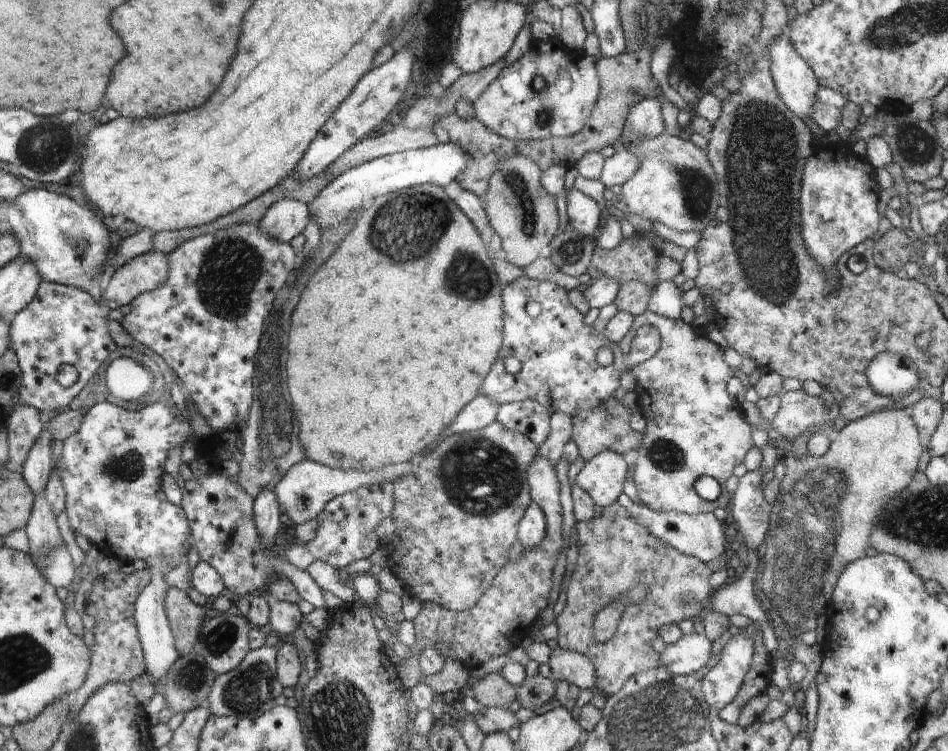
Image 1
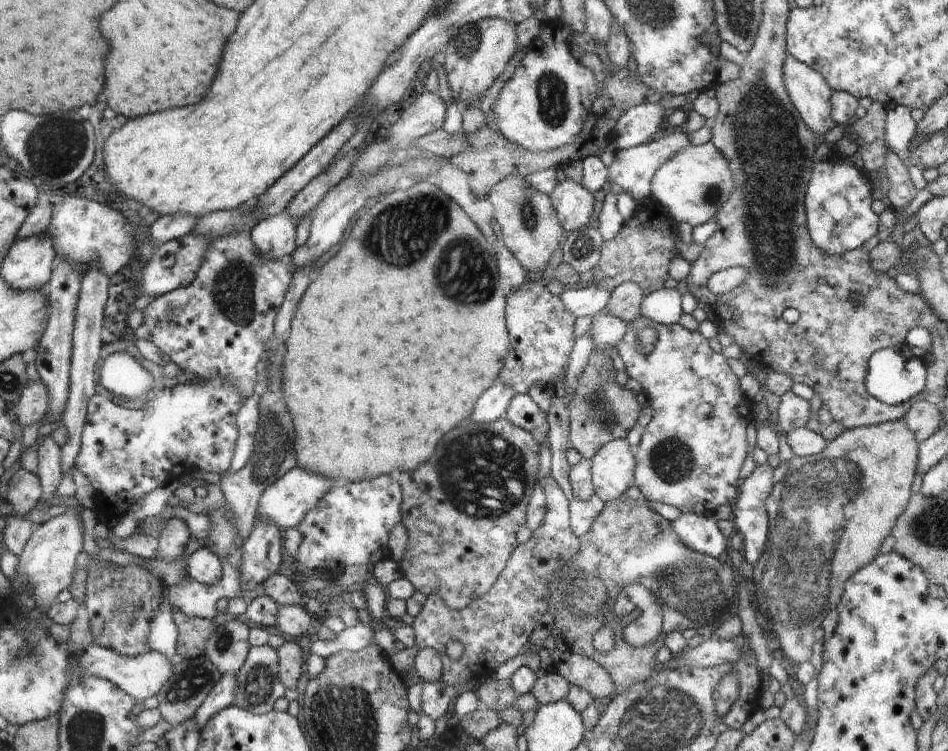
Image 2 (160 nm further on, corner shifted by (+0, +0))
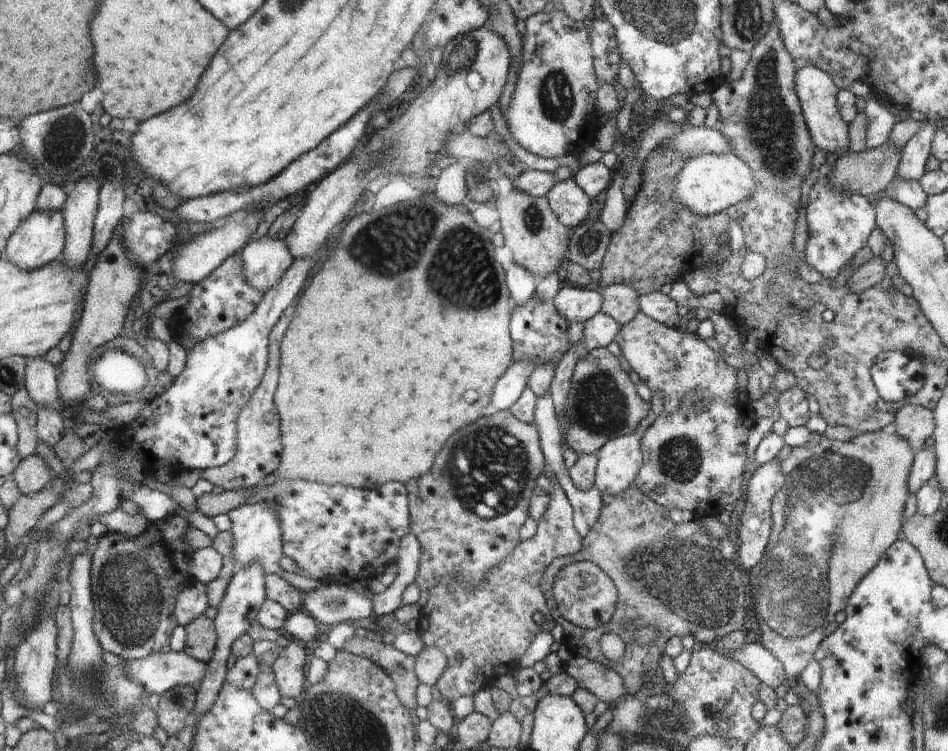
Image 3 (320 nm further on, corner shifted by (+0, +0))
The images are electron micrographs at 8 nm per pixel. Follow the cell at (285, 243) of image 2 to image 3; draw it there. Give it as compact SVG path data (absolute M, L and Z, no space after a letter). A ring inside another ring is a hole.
M268 236L248 242L240 254L247 283L261 293L276 287L282 275L293 266L293 258L286 243Z

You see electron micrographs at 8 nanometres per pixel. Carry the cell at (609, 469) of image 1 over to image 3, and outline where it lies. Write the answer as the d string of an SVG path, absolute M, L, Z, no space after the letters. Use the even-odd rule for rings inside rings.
M635 434L617 436L596 452L595 485L601 493L614 496L632 486L642 466L640 440Z

